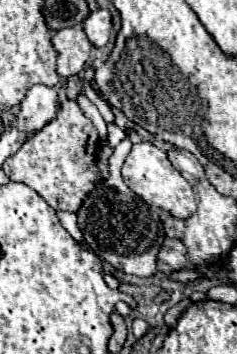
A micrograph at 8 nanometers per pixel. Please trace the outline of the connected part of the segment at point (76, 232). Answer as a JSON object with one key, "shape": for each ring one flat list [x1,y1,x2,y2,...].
{"shape":[[57,212,57,216,59,216,61,224,65,226,65,230,73,236,73,240,77,240,77,244,79,244,81,248,89,250,89,244,85,244,83,236,81,236,81,230,79,230,79,226,77,226,77,216,75,216,75,214,67,214,67,212]]}

